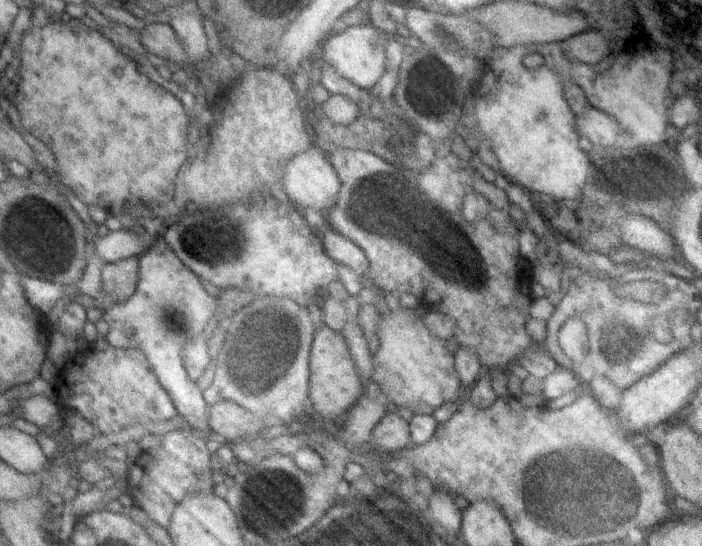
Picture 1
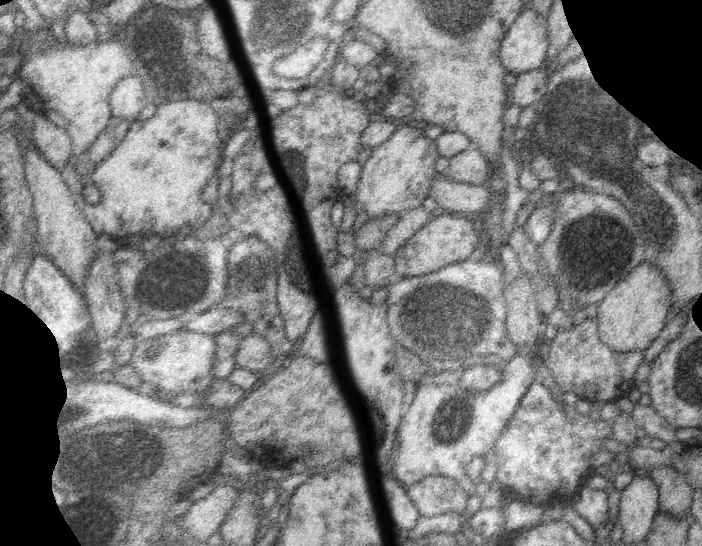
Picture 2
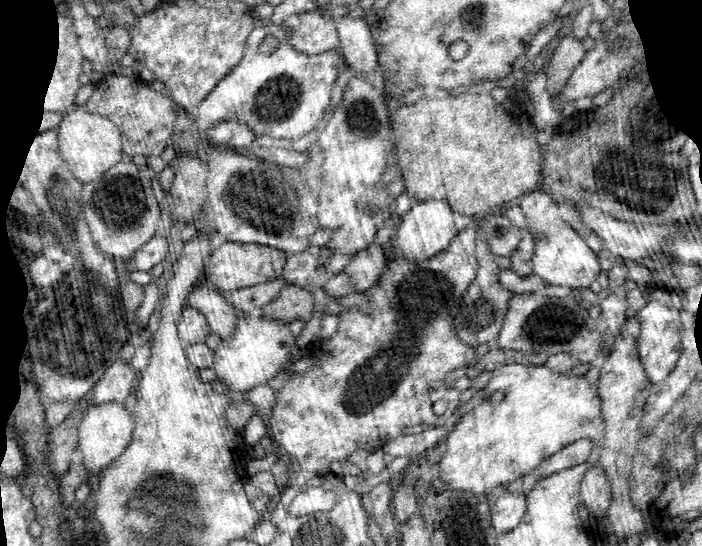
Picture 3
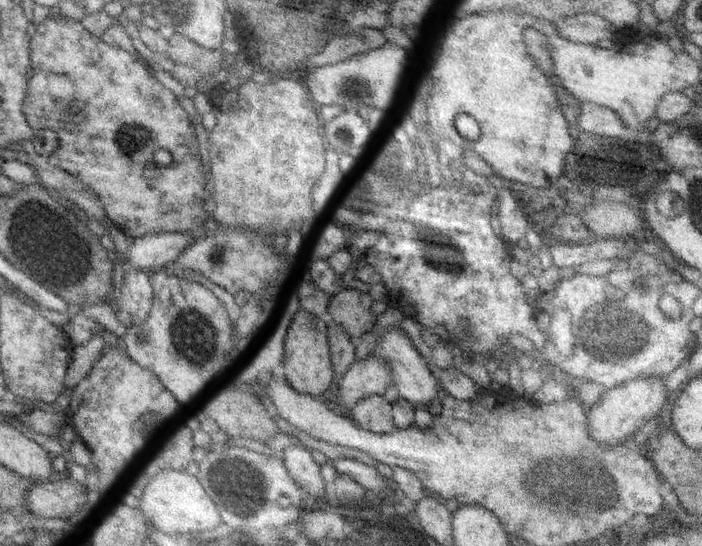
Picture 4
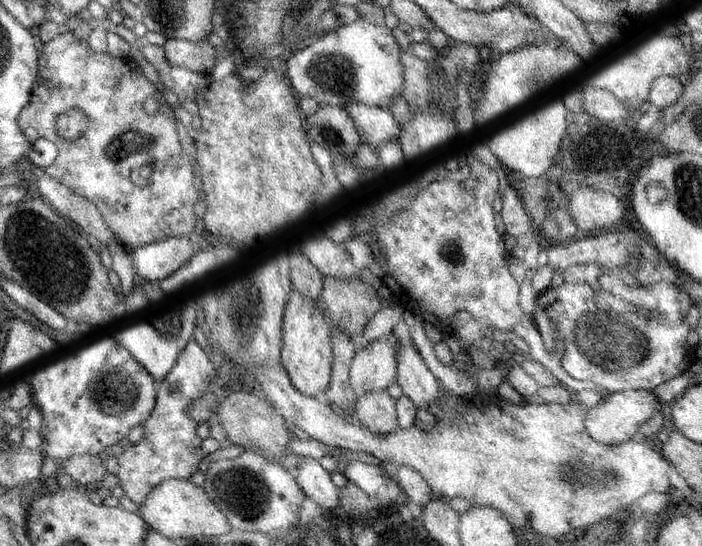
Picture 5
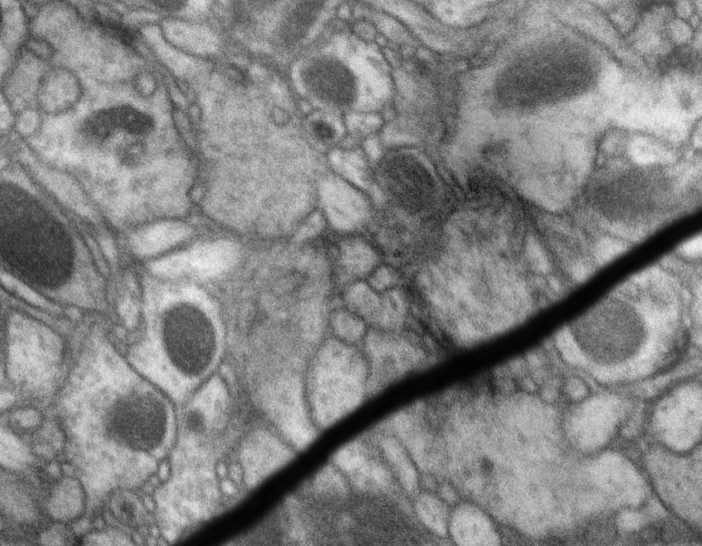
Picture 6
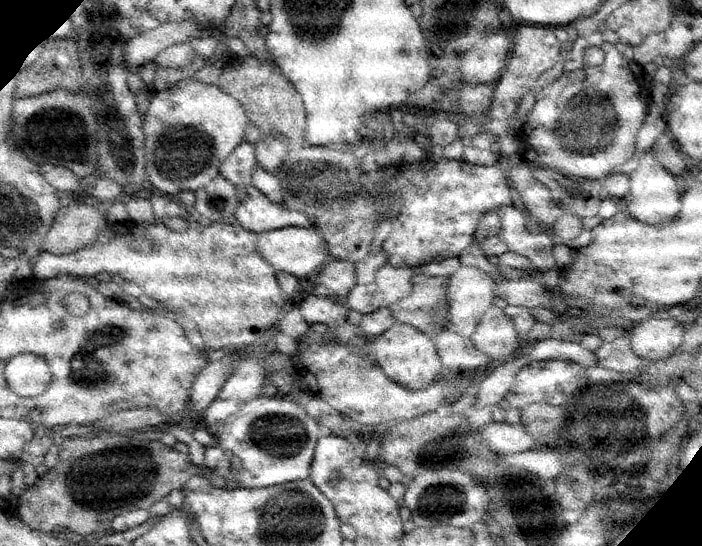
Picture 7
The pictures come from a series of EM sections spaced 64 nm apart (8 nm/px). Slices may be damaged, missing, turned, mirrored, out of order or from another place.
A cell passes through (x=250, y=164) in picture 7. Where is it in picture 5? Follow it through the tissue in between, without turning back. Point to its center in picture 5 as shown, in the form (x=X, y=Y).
(x=370, y=126)

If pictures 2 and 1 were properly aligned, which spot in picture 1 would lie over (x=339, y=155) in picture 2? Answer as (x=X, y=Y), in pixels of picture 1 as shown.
(x=461, y=326)

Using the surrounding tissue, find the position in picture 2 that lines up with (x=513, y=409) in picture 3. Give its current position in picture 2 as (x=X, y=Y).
(x=170, y=189)

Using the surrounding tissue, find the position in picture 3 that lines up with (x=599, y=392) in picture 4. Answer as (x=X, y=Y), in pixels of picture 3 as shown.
(x=261, y=541)

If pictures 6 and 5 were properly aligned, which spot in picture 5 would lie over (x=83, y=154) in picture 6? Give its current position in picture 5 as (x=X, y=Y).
(x=99, y=180)

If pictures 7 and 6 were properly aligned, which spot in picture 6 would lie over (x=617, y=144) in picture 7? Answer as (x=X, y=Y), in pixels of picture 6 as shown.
(x=608, y=367)

